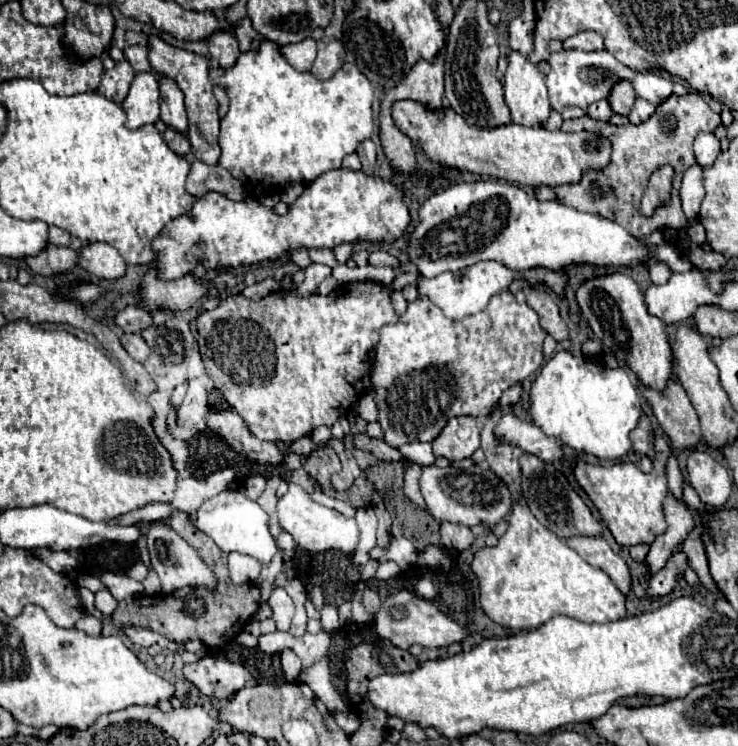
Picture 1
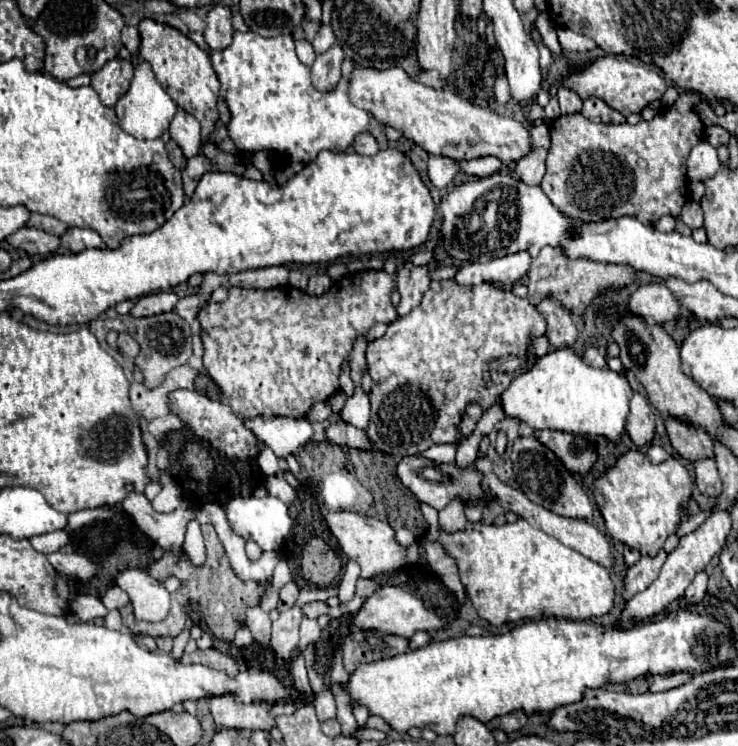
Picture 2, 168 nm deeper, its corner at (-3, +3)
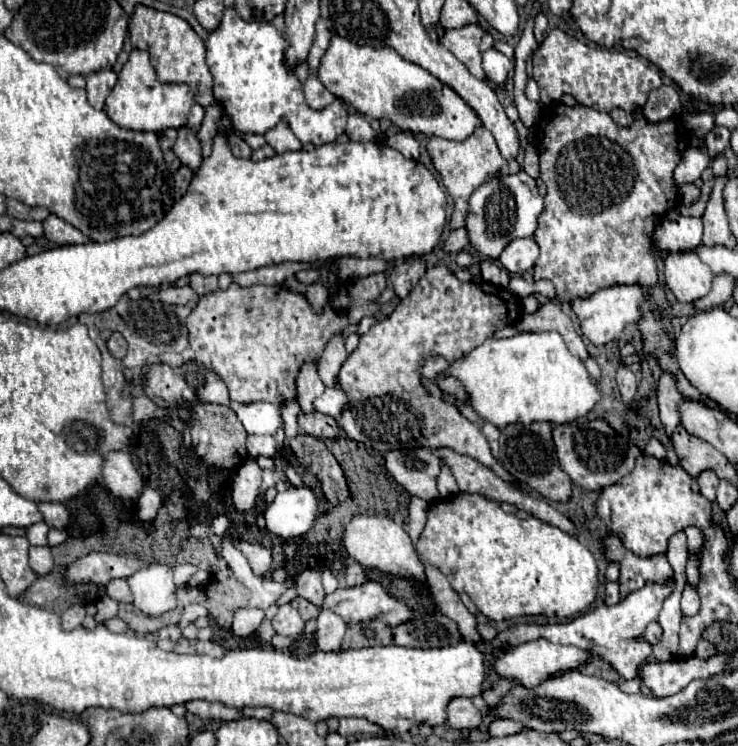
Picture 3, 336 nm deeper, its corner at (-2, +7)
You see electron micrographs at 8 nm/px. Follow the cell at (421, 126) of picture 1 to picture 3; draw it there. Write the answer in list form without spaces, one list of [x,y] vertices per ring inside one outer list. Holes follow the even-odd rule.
[[[333,35],[321,57],[317,77],[335,97],[353,105],[361,115],[373,119],[387,117],[403,131],[421,131],[427,137],[437,135],[451,141],[463,141],[481,125],[477,113],[449,85],[441,83],[423,67],[405,61],[391,47],[361,47]]]

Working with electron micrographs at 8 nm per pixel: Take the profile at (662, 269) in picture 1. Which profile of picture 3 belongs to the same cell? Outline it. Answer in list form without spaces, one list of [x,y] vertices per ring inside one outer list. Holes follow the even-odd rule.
[[[693,249],[671,251],[665,259],[665,281],[677,301],[693,303],[709,293],[711,269]]]

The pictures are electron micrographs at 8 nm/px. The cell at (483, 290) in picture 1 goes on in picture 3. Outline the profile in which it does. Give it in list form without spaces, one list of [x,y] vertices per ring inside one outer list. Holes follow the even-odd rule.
[[[533,237],[525,239],[513,239],[503,253],[499,255],[499,263],[509,271],[509,273],[525,273],[529,271],[539,257],[539,245],[535,243]]]

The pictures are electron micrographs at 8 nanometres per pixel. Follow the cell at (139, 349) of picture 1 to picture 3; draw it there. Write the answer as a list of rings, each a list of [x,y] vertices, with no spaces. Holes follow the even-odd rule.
[[[113,333],[113,335],[107,339],[107,349],[109,349],[109,353],[111,353],[115,359],[123,359],[125,353],[127,353],[127,343],[123,341],[123,337],[119,337],[119,333]]]

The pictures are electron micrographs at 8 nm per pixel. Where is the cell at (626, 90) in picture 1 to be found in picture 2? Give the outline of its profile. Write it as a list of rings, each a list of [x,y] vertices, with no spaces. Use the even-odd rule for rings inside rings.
[[[598,57],[580,73],[566,75],[562,79],[562,85],[574,89],[580,95],[580,99],[600,97],[622,115],[640,113],[650,101],[660,99],[666,91],[666,83],[658,71],[650,71],[640,63],[632,63],[628,59],[618,59],[618,57]]]

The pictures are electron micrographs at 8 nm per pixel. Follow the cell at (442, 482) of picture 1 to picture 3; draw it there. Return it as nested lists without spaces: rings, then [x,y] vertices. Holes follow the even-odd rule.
[[[423,447],[387,451],[385,469],[411,495],[423,497],[427,503],[439,499],[437,475],[441,471],[439,459]]]

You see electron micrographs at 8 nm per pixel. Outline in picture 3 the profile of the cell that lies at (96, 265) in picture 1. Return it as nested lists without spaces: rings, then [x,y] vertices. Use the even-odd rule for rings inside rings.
[[[49,215],[43,221],[43,231],[45,231],[45,237],[55,245],[77,245],[77,243],[89,241],[79,229],[75,229],[67,221],[59,219],[57,215]]]

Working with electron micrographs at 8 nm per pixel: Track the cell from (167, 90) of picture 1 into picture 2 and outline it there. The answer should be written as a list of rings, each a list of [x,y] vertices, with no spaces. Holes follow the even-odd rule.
[[[178,109],[172,123],[170,123],[170,137],[184,149],[186,157],[194,157],[200,153],[202,141],[200,141],[200,123],[186,113],[184,109]]]

